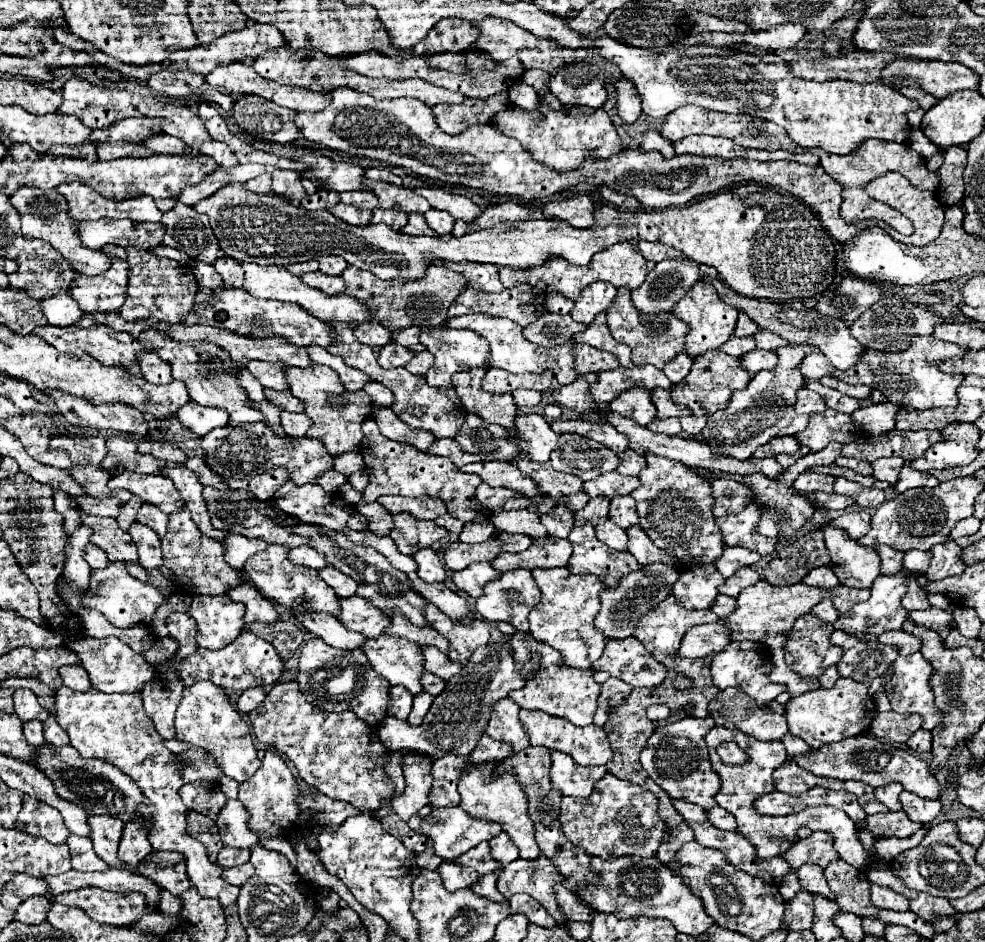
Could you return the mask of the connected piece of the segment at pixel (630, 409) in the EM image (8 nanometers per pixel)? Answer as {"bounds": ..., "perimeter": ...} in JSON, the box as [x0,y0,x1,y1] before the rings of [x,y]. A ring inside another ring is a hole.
{"bounds":[609,388,655,426],"perimeter":[[[633,388],[629,392],[623,392],[609,404],[611,412],[617,412],[621,416],[627,416],[635,420],[639,426],[647,426],[655,416],[655,406],[651,404],[651,394],[645,392],[645,388]]]}

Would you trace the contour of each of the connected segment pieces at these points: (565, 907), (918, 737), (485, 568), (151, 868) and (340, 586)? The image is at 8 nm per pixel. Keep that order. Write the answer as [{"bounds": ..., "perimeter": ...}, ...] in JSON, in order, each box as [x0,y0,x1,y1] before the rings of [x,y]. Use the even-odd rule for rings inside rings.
[{"bounds":[555,884,595,922],"perimeter":[[[557,884],[555,888],[555,894],[557,894],[557,902],[559,902],[559,908],[561,912],[567,914],[569,920],[583,920],[583,922],[591,922],[595,910],[593,908],[587,908],[583,906],[563,884]]]},{"bounds":[907,730,931,754],"perimeter":[[[917,730],[913,736],[911,736],[911,740],[907,742],[907,746],[909,746],[909,750],[911,752],[915,752],[915,754],[921,754],[921,752],[929,752],[931,750],[931,732],[929,730]]]},{"bounds":[453,562,501,598],"perimeter":[[[481,562],[481,564],[471,564],[465,570],[459,570],[453,574],[453,582],[459,590],[467,592],[469,596],[477,598],[483,594],[483,588],[487,582],[501,578],[501,572],[497,572],[495,568],[491,568],[489,562]]]},{"bounds":[139,862,191,896],"perimeter":[[[143,862],[141,868],[139,868],[139,874],[157,882],[159,886],[167,888],[175,896],[181,896],[181,892],[191,888],[191,880],[187,876],[187,870],[185,870],[183,862],[173,866],[173,868],[157,868],[153,862],[149,862],[149,864]]]},{"bounds":[319,566,357,598],"perimeter":[[[325,566],[319,570],[319,576],[337,592],[337,596],[341,598],[349,598],[355,594],[357,590],[357,582],[353,578],[349,578],[347,574],[331,568],[331,566]]]}]

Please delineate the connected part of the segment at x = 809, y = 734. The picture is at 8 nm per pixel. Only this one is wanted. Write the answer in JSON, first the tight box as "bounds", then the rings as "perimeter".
{"bounds":[785,678,877,748],"perimeter":[[[839,678],[837,684],[829,690],[817,688],[805,692],[797,698],[791,698],[785,706],[785,718],[789,722],[789,732],[805,740],[811,748],[819,748],[821,744],[833,744],[849,736],[865,734],[873,716],[877,716],[877,708],[873,698],[867,694],[869,684],[853,682],[849,678]]]}

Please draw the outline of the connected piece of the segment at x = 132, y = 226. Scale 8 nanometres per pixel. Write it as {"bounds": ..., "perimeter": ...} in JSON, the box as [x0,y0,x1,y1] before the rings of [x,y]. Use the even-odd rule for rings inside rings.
{"bounds":[75,218,165,250],"perimeter":[[[113,218],[83,220],[77,222],[75,228],[79,232],[81,244],[91,250],[99,250],[105,244],[149,250],[153,246],[159,246],[165,234],[165,228],[161,228],[161,224],[153,222],[137,224],[131,220],[113,220]]]}

